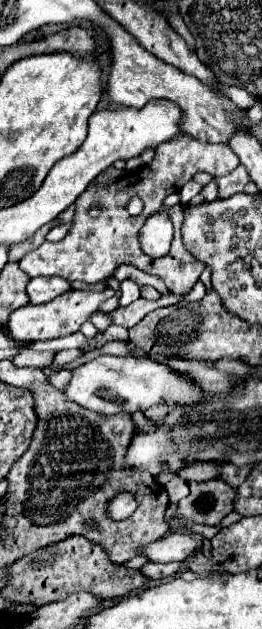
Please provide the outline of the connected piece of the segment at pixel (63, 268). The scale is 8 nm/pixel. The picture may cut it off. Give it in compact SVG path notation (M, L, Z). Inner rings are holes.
M181 134L175 140L161 144L155 150L155 158L151 160L151 164L147 164L143 170L131 172L115 184L91 182L87 186L87 190L75 200L73 226L67 232L67 236L59 242L43 242L37 250L25 254L19 260L19 268L31 278L33 276L61 276L65 280L83 280L87 284L95 284L105 278L111 278L113 270L119 264L133 264L147 274L159 276L173 294L187 294L195 286L195 282L199 280L199 274L205 270L205 266L201 262L197 262L185 250L185 246L181 242L181 224L183 224L183 216L185 216L183 206L169 208L169 218L175 228L169 256L153 260L143 254L141 242L139 242L141 226L145 224L145 220L151 214L161 212L161 208L163 208L161 202L167 196L167 190L175 192L175 186L173 186L175 182L183 182L185 176L189 182L197 172L207 172L214 178L227 176L237 166L239 166L239 158L235 156L235 152L231 152L231 148L227 148L227 144L209 144L209 142L203 144L191 136ZM133 196L143 196L145 206L143 206L143 214L139 214L139 216L131 216L127 212L127 202ZM99 202L103 206L101 216L89 218L87 216L89 206L99 204Z

